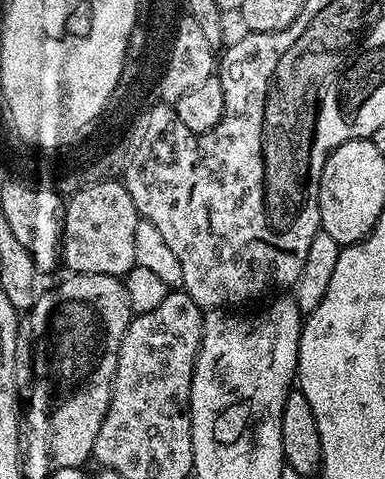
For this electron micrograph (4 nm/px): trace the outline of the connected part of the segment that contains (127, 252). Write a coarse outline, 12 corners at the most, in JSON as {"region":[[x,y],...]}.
{"region":[[118,179],[64,205],[71,274],[125,278],[140,220]]}

